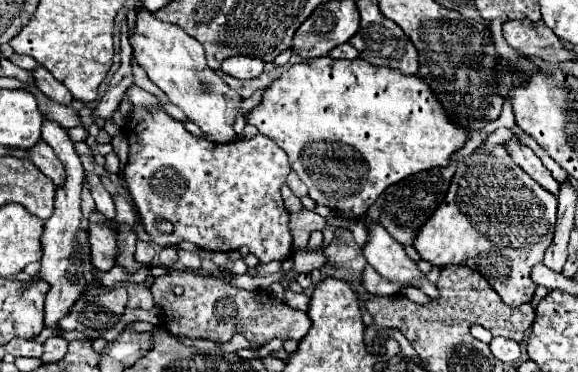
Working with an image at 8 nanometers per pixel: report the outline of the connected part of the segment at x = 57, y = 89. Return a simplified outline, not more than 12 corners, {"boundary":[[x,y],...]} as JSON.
{"boundary":[[44,67],[32,77],[46,97],[60,105],[72,103],[70,91]]}

